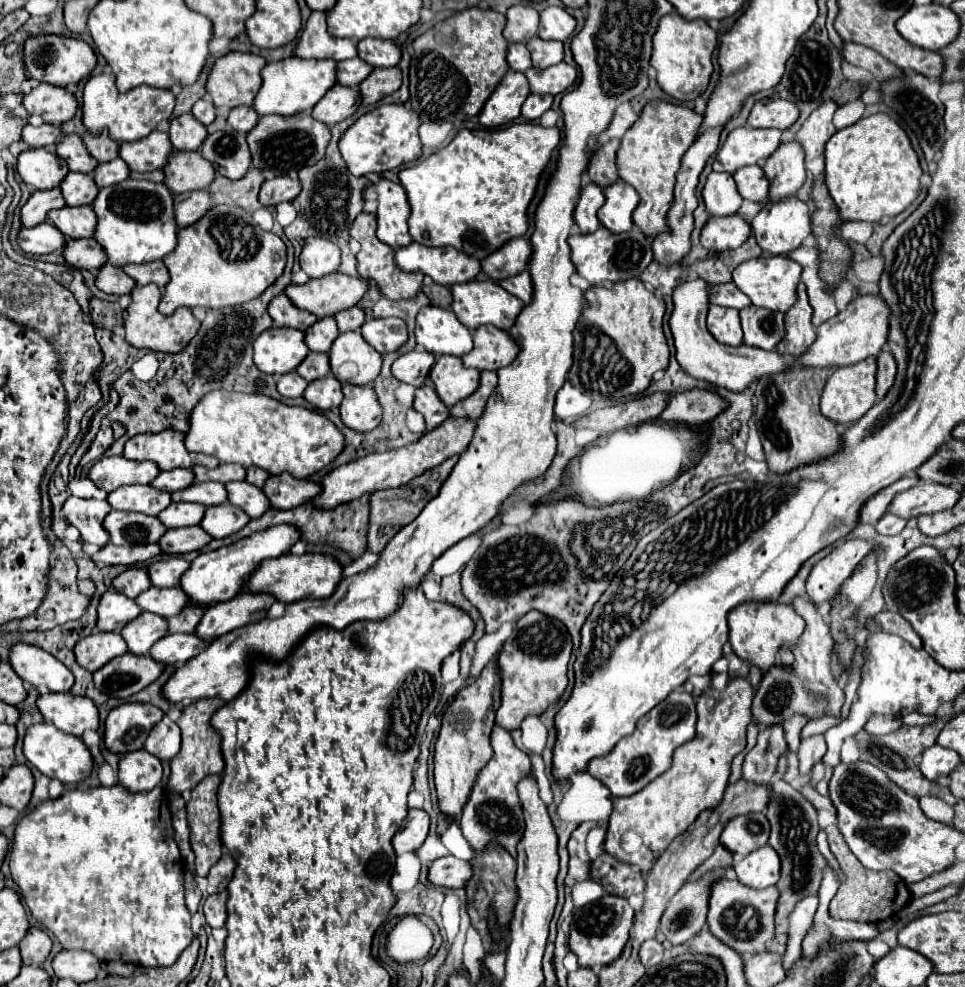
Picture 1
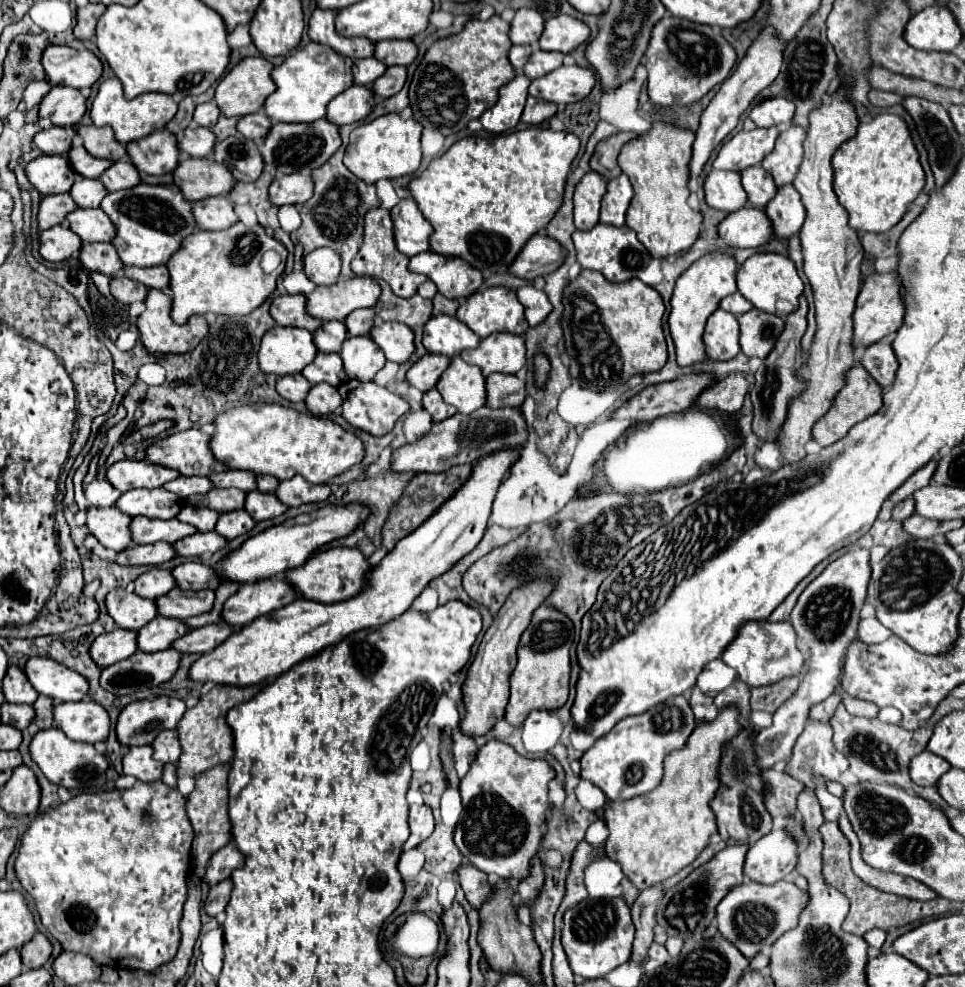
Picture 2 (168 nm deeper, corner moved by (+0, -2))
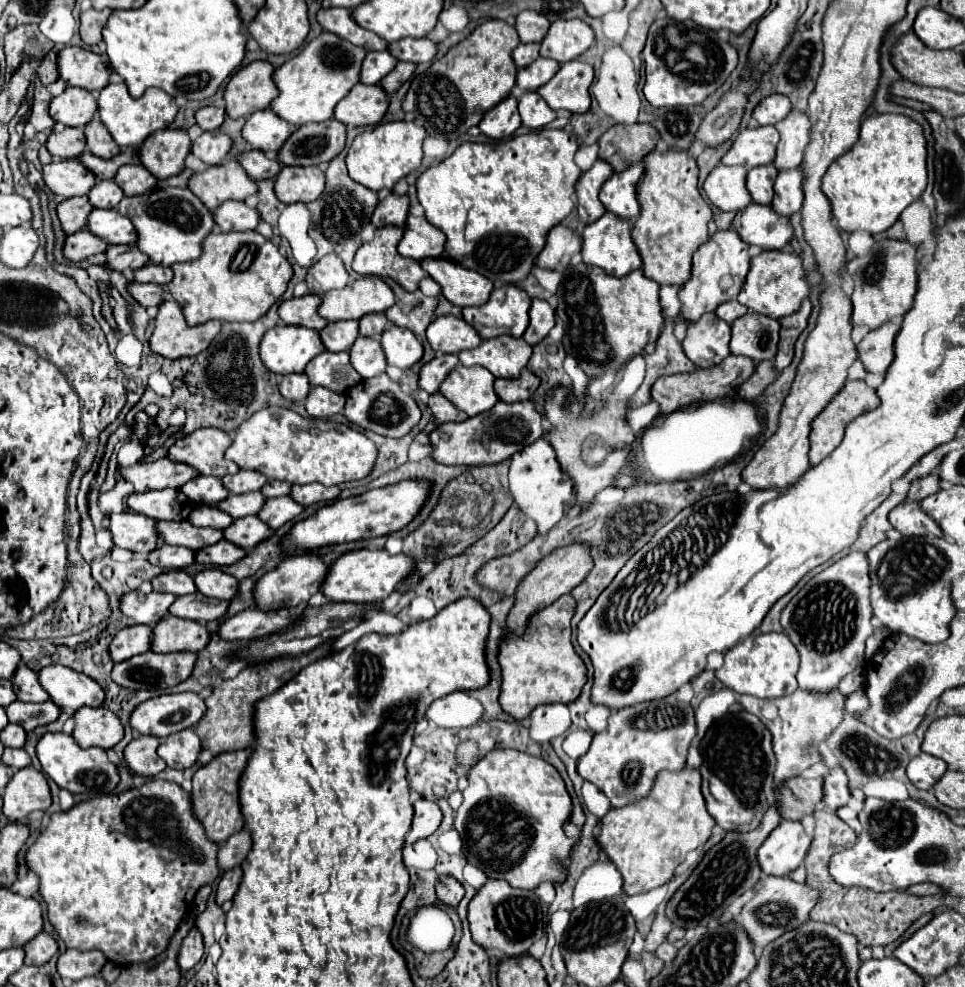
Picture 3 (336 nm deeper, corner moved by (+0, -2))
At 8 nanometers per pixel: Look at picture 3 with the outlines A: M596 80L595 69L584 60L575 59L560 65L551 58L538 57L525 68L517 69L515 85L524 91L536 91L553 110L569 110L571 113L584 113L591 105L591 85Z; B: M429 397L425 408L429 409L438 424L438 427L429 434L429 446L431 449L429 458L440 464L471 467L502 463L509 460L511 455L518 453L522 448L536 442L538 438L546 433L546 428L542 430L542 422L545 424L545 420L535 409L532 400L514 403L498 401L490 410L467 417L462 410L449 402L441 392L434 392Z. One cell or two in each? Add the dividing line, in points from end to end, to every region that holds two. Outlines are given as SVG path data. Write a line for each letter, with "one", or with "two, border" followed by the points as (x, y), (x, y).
A: two, border (561, 65), (547, 81), (534, 90)
B: two, border (467, 417), (459, 421), (446, 421), (438, 425)

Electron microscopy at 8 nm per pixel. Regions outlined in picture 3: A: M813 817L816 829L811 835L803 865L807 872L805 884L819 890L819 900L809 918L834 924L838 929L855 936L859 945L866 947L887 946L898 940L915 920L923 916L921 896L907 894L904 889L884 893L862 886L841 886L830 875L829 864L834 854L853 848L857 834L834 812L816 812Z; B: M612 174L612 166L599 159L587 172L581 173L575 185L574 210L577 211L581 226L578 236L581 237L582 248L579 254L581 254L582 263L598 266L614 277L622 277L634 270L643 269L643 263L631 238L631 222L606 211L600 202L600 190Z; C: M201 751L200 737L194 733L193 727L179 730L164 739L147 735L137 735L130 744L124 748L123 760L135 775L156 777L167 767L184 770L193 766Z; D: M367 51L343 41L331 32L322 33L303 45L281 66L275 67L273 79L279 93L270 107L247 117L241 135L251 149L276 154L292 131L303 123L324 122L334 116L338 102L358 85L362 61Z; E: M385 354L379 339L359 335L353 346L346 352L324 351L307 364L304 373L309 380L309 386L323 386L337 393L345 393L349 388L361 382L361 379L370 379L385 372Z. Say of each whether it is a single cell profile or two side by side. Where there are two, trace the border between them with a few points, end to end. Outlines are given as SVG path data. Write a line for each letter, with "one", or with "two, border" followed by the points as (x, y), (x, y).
A: one
B: two, border (607, 211), (596, 221), (581, 226)
C: two, border (160, 739), (156, 752), (167, 766)
D: two, border (269, 109), (282, 118), (295, 128)
E: two, border (349, 351), (349, 362), (361, 378)

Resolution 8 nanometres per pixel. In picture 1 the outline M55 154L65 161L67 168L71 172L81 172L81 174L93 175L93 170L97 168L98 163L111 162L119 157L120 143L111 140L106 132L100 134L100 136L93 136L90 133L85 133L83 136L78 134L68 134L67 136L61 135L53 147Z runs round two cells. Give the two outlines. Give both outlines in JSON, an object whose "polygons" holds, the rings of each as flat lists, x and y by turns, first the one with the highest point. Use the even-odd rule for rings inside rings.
{"polygons":[[[106,132,100,136,93,136,85,133,83,136,84,145,89,154,99,163,111,162,119,157,120,143,111,140]],[[78,134,61,135,53,147,55,154,65,161,67,168,71,172,81,172,81,174,93,175,93,170,97,168,97,160,89,154,84,145,83,137]]]}

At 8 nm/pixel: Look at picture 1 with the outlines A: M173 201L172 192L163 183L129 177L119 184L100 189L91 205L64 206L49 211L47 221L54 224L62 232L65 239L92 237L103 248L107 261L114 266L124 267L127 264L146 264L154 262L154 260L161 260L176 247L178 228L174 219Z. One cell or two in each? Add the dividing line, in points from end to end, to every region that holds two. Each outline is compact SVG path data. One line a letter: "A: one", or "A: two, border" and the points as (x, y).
A: two, border (91, 205), (95, 216), (92, 236)

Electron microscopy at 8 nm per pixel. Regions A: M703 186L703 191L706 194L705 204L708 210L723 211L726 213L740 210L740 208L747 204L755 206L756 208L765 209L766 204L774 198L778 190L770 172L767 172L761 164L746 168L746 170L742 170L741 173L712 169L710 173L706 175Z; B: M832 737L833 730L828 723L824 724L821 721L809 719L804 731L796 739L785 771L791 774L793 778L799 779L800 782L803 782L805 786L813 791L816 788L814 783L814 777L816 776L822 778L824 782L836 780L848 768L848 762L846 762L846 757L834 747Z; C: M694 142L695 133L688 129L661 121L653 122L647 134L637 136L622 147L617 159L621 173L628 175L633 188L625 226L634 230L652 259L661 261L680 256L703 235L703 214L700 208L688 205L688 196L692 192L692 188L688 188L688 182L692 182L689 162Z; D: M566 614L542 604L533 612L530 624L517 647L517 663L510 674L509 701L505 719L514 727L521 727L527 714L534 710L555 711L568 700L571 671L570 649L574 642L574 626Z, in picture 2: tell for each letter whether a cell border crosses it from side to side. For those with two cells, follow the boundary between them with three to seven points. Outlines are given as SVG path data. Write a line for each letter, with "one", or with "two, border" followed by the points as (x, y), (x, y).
A: two, border (741, 173), (740, 183), (748, 203)
B: one
C: one
D: one

